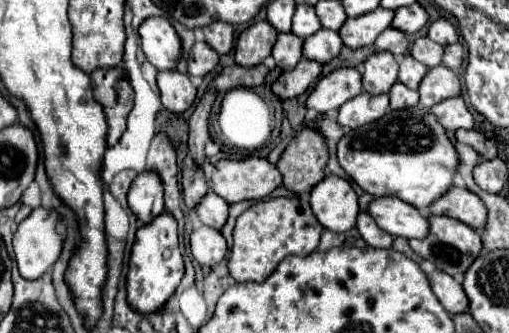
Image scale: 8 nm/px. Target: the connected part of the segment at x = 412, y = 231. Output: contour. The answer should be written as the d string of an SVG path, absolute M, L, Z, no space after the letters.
M377 197L369 203L367 213L375 219L375 223L385 229L407 229L407 231L387 231L393 237L405 237L405 239L423 239L427 237L427 219L405 201L399 201L399 197Z

